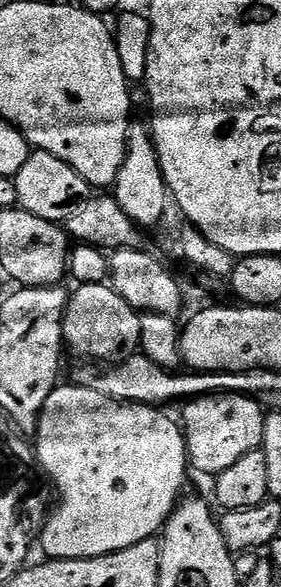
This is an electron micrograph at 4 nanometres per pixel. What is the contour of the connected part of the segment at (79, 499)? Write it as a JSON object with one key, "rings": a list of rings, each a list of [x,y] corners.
{"rings":[[[70,383],[60,384],[52,391],[39,417],[37,436],[33,441],[40,470],[51,476],[63,500],[55,514],[44,523],[43,534],[37,537],[48,558],[68,561],[116,553],[125,547],[133,547],[133,543],[152,540],[166,526],[168,517],[184,496],[183,484],[189,474],[189,462],[182,428],[163,413],[166,412],[150,405],[111,401],[105,395],[97,395],[97,391]]]}

